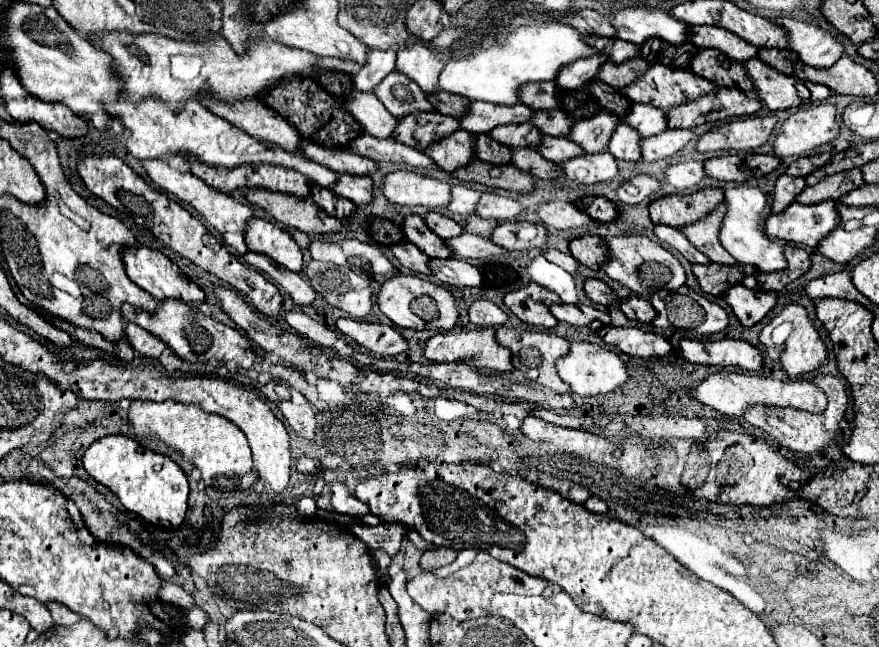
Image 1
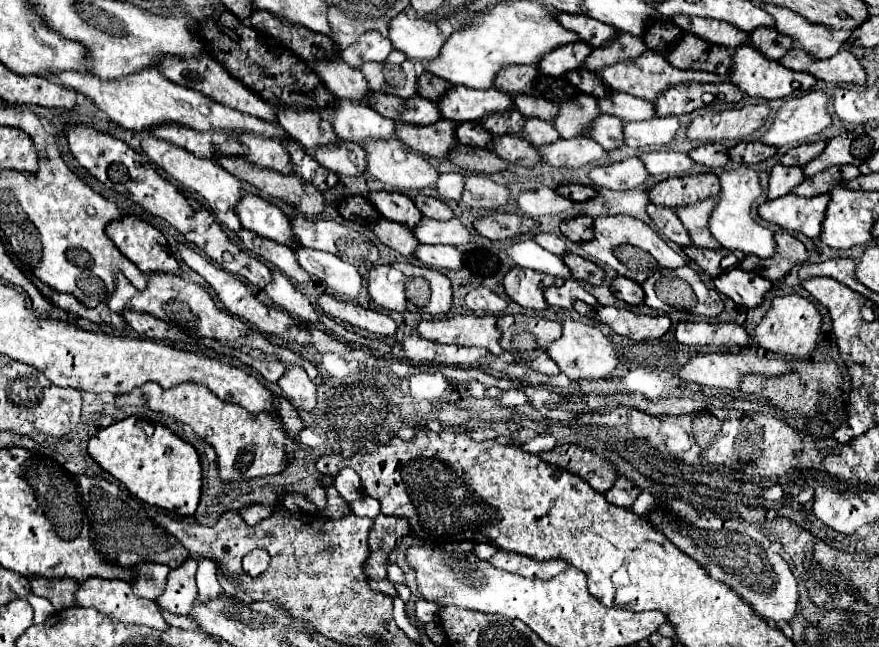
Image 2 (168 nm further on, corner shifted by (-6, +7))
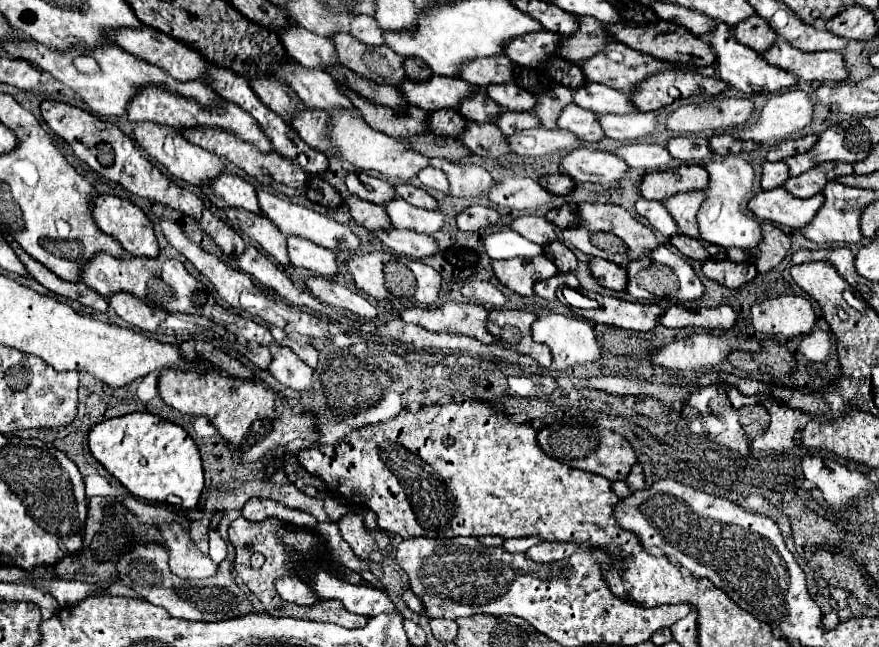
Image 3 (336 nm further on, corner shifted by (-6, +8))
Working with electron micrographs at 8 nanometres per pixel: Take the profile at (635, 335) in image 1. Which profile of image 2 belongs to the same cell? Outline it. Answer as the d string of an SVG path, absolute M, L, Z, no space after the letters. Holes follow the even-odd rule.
M597 305L597 319L609 325L615 333L625 335L633 341L659 339L671 327L667 315L659 315L659 317L637 315L631 309L617 309L617 307L603 307L603 305Z

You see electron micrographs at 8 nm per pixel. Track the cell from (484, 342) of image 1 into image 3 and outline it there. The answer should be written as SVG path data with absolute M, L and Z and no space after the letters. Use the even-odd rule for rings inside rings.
M447 302L441 308L407 308L401 312L401 318L409 324L425 326L431 332L447 332L447 334L467 334L471 338L479 338L483 344L493 344L495 338L487 332L487 308L479 304L459 304Z

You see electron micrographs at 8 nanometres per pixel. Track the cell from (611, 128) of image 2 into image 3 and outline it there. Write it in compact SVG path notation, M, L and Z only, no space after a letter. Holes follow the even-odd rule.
M569 104L563 110L557 124L563 130L571 130L573 134L577 134L585 142L599 142L599 140L605 138L603 128L599 126L599 116L595 112L583 110L583 108L575 106L575 104Z

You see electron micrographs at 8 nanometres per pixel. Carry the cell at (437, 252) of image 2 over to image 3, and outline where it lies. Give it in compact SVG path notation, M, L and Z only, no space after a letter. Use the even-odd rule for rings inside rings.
M391 228L387 232L385 230L379 230L379 232L375 232L375 236L385 246L389 246L393 254L415 258L415 260L433 256L439 250L439 246L437 246L437 242L435 242L433 236L417 234L413 230L397 230L397 228Z

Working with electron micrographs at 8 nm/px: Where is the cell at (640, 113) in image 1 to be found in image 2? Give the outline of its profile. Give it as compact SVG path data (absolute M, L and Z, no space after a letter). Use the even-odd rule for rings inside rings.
M611 91L607 97L599 97L597 107L601 113L615 115L621 121L643 121L655 115L653 103L647 103L645 99L635 99L633 95L625 95L619 91Z

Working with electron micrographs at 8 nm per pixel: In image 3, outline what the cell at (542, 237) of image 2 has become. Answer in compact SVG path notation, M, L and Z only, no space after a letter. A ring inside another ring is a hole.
M523 216L523 218L517 218L511 228L515 232L519 232L523 238L539 244L539 246L547 246L551 244L557 236L555 236L555 230L553 230L553 224L547 222L545 218L539 218L539 216Z

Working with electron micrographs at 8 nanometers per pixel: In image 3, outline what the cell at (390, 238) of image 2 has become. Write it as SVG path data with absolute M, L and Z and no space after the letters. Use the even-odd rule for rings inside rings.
M349 196L347 198L347 206L351 210L351 216L353 220L367 228L369 232L375 232L375 230L389 230L391 228L391 220L387 218L387 212L383 210L383 206L377 206L377 204L371 204L371 202L365 202L357 196Z

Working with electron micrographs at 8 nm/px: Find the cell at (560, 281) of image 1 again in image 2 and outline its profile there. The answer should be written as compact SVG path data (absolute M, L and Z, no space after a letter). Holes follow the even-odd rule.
M517 239L509 247L505 247L505 253L519 267L543 271L543 273L563 277L563 279L571 277L565 263L561 263L561 257L557 257L557 255L545 251L543 247L535 245L533 239Z

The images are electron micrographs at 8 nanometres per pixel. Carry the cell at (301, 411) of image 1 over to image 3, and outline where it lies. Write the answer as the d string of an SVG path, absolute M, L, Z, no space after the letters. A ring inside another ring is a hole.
M273 346L271 352L273 352L273 362L269 366L269 372L283 386L297 392L305 392L311 388L313 370L301 358L297 358L289 348L283 346Z

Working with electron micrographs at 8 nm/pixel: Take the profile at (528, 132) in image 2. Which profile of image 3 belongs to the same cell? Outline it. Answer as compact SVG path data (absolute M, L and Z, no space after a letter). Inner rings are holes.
M503 112L497 118L497 126L505 136L517 134L519 130L529 130L539 126L539 118L535 118L535 114L531 112Z

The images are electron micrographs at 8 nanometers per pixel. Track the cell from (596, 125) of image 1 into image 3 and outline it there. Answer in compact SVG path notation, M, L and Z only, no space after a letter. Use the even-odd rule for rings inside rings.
M555 86L541 96L537 96L537 108L535 114L541 120L543 128L555 130L557 128L557 118L563 112L565 106L573 102L573 90L567 86Z

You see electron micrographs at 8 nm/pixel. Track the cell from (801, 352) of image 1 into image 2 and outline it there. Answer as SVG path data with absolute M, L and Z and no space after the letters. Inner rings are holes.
M785 295L785 297L775 297L771 301L769 311L755 327L755 339L767 351L787 357L809 357L811 351L817 347L819 329L821 329L821 315L815 309L815 305L799 295Z

